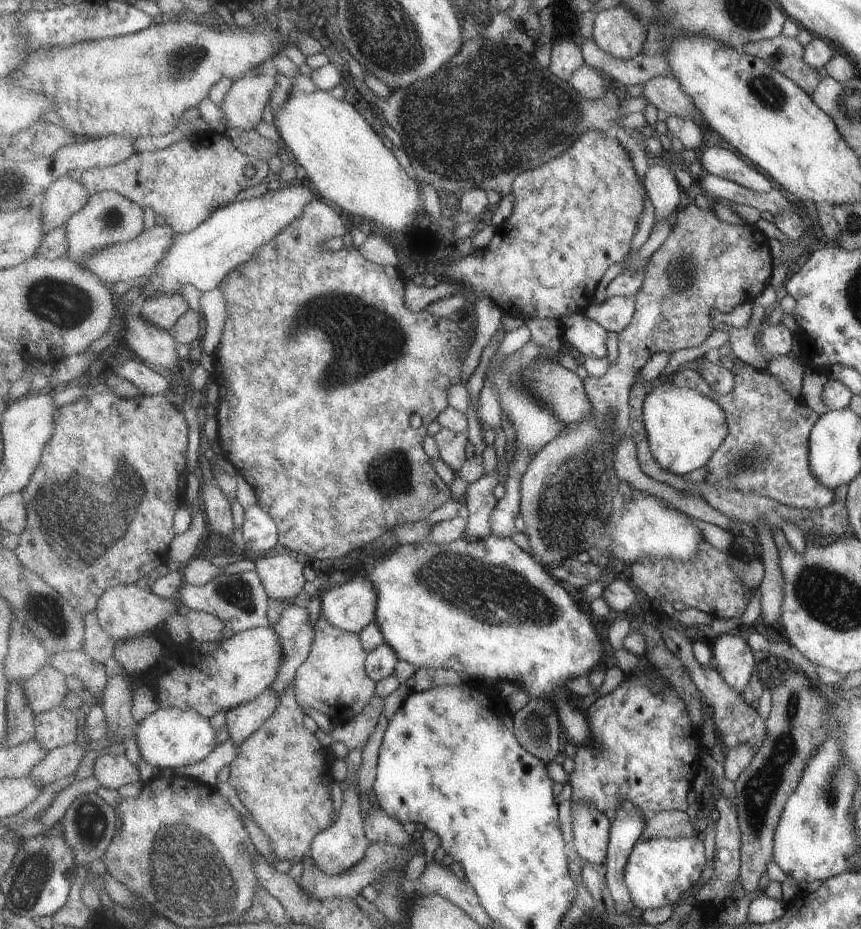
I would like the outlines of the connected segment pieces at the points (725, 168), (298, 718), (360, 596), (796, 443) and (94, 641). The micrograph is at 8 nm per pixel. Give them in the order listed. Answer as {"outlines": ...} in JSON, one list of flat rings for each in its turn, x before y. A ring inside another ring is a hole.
{"outlines":[[[718,145,703,149,699,161,705,173,716,174,760,193,767,193,771,189,771,182,767,180,767,176,751,168,745,160,741,160,727,148]],[[293,682,279,698,276,713,240,746,229,777,252,820,269,838,275,858,290,860,293,866,309,858,316,834,333,822,331,789,323,784,323,778,331,775,330,751,319,742,316,733,307,729,302,718]],[[363,579,337,583,321,598,321,614,339,630,357,633,376,620,376,595,372,582]],[[734,358,730,371,734,385,729,394,718,393,696,370,677,369,672,384,692,388,709,395,724,407,729,434,703,468,707,472,706,487,715,485,725,490,755,493,786,507,818,509,831,505,834,492,813,476,808,462,808,434,819,420,800,398,793,398,783,389,780,379,768,370,759,371]],[[91,611,86,617,84,645,81,650,91,655,95,660,105,664,116,653,119,642,109,636,99,622,97,611]]]}

